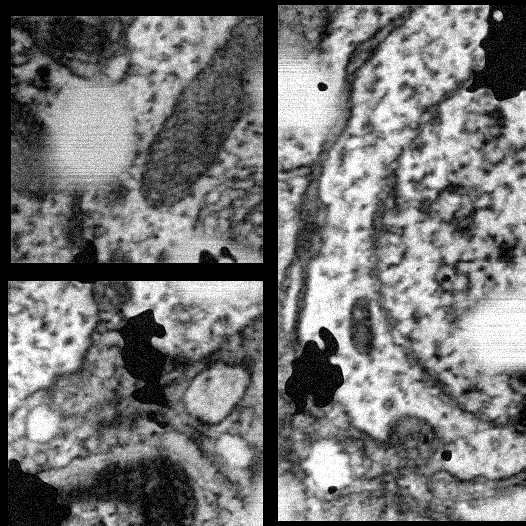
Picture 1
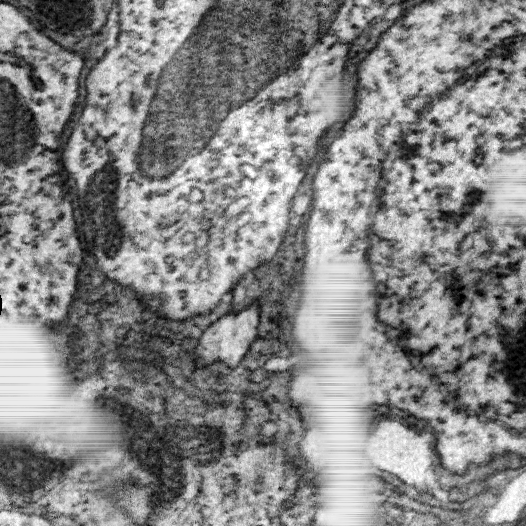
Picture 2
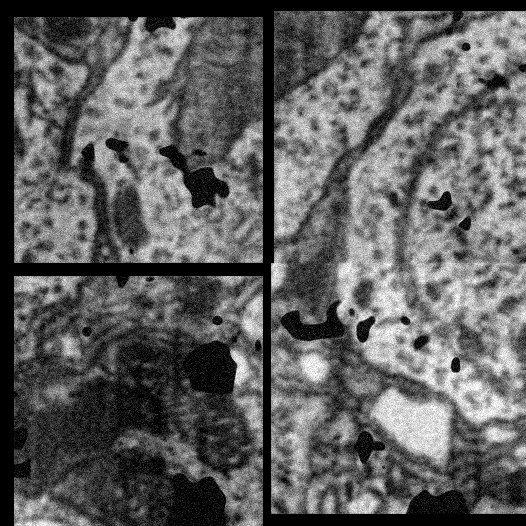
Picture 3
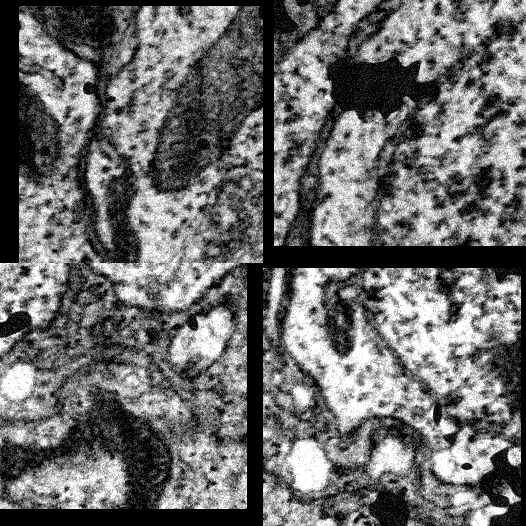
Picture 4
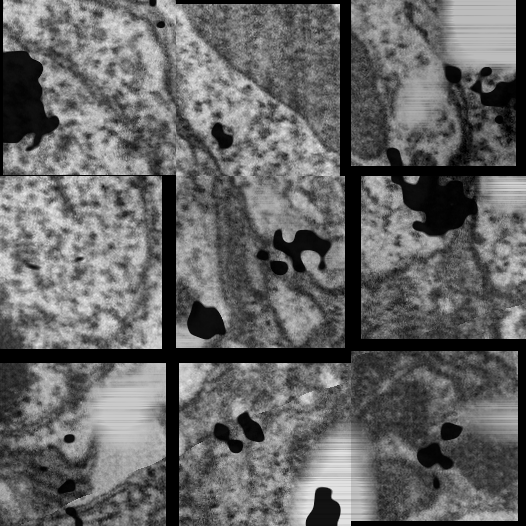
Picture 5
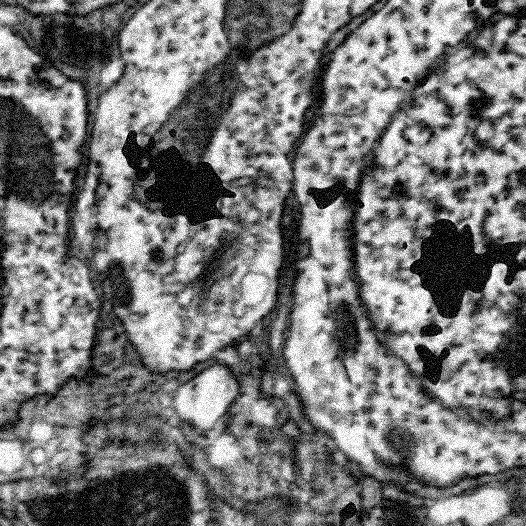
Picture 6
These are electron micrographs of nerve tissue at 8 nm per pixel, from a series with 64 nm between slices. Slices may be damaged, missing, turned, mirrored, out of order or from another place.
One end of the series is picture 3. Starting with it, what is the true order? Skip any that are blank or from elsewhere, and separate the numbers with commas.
3, 5, 2, 4, 1, 6

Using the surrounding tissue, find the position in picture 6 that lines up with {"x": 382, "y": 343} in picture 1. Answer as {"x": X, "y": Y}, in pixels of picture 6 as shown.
{"x": 363, "y": 335}

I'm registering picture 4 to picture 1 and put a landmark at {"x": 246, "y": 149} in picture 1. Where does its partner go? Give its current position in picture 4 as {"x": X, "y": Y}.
{"x": 254, "y": 140}

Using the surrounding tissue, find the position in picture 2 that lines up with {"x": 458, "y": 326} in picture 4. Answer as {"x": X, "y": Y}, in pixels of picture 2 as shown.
{"x": 463, "y": 321}

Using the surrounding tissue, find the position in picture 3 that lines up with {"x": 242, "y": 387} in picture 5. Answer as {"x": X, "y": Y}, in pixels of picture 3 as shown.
{"x": 318, "y": 362}

